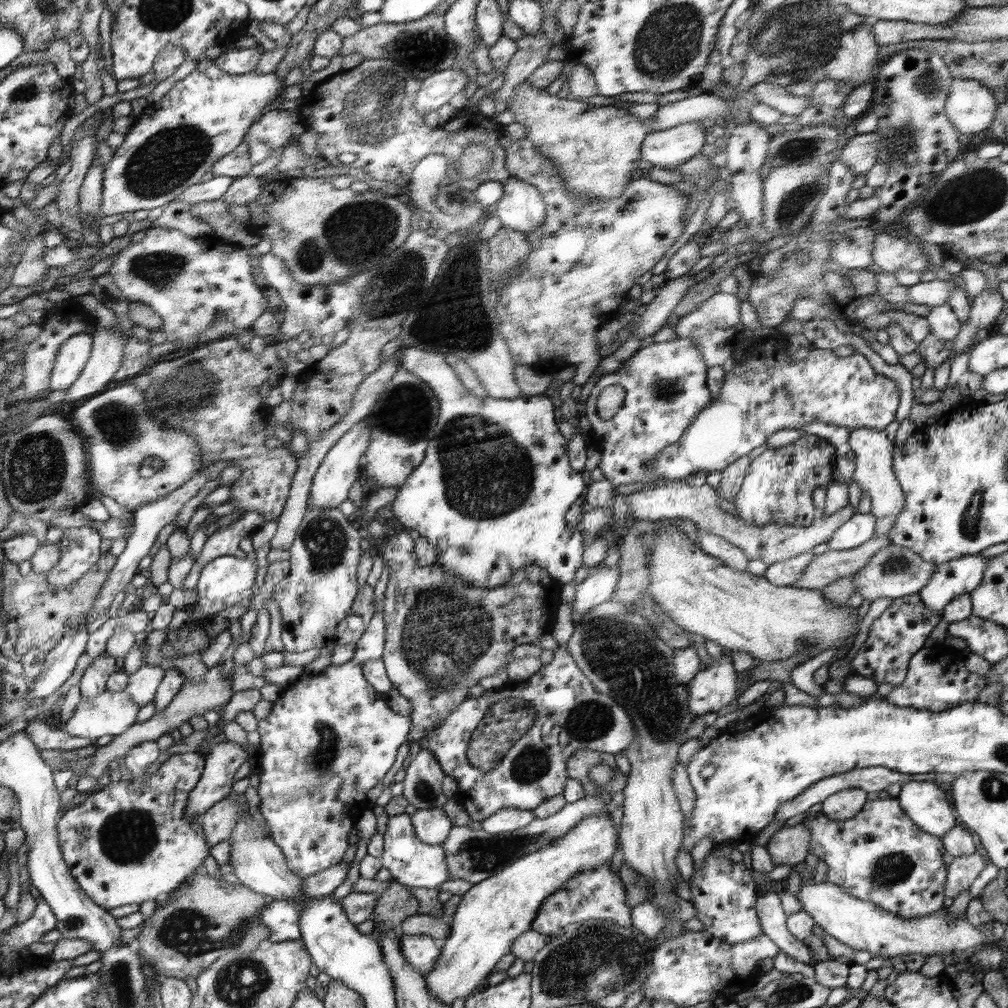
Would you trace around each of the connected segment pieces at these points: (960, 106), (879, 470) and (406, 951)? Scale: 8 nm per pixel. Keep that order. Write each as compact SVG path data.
M952 80L945 111L960 134L984 132L995 119L996 107L993 89L976 80Z
M856 428L848 437L849 449L856 455L856 471L852 474L852 482L861 486L872 500L871 513L877 518L875 537L887 536L889 528L896 522L896 517L904 508L904 493L900 483L896 481L892 456L895 445L888 440L885 432L876 428Z
M403 934L403 941L400 944L400 951L404 959L412 964L420 974L427 975L436 968L440 960L441 943L427 935L411 936Z

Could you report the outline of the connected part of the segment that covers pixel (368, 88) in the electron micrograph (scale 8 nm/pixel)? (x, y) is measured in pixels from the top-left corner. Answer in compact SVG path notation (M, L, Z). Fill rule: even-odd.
M384 58L364 60L349 71L341 71L316 84L309 96L300 105L302 123L306 130L318 134L317 147L321 158L330 165L340 166L340 156L354 154L351 166L362 168L370 177L378 180L396 180L409 176L425 156L441 154L450 164L456 164L464 149L473 142L482 143L493 154L490 168L477 175L476 184L488 181L504 184L510 177L504 166L504 148L498 145L503 128L481 113L463 109L454 118L439 127L429 126L428 118L417 109L417 98L423 82L400 62ZM364 128L370 128L366 134ZM370 136L370 138L364 138Z

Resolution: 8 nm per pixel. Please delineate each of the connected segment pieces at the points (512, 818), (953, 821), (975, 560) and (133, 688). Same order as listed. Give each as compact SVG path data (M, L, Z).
M506 808L480 821L482 828L490 835L513 832L523 829L535 820L535 812Z
M910 781L903 784L897 799L900 801L902 810L924 832L942 838L953 826L958 825L957 814L954 812L952 802L948 800L946 790L932 781Z
M974 554L938 565L920 592L922 602L934 612L942 613L950 601L976 590L983 581L988 561L990 558Z
M146 662L142 668L131 674L126 691L138 706L148 706L153 703L164 675L165 670L160 665L150 665Z

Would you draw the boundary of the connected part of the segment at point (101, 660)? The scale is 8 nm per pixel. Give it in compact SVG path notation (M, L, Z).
M109 654L98 655L87 667L79 681L81 696L92 698L107 689L107 680L112 673L120 670L120 661Z

